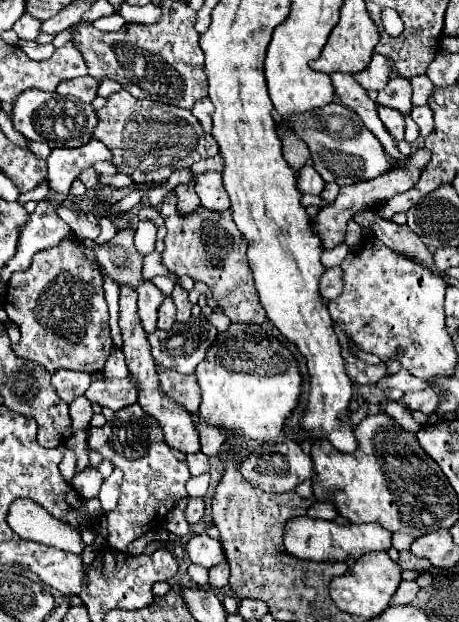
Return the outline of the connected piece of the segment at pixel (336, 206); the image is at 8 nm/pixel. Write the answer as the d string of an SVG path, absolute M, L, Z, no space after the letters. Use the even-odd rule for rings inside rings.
M418 149L416 153L412 153L408 157L408 163L406 167L402 169L394 169L394 171L388 171L372 181L360 181L360 183L354 183L354 185L348 185L348 187L342 187L340 193L338 193L338 199L334 203L330 203L328 207L322 207L320 213L312 219L314 221L314 227L316 231L320 233L322 237L322 245L324 249L334 249L336 245L344 243L344 233L346 233L346 225L348 221L352 219L352 215L356 211L364 211L364 209L372 209L376 207L380 201L386 201L386 199L392 199L394 195L398 193L406 193L408 189L412 189L420 177L420 171L424 169L424 165L430 161L430 151L428 149Z

